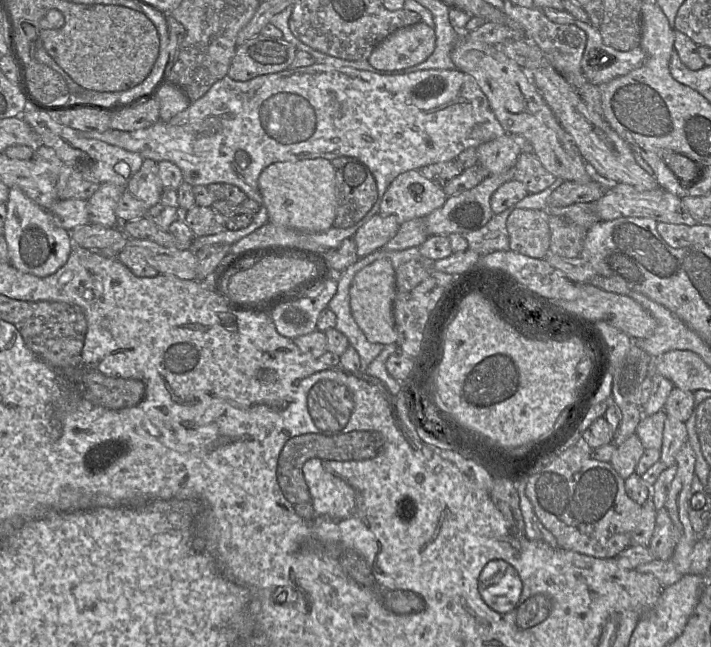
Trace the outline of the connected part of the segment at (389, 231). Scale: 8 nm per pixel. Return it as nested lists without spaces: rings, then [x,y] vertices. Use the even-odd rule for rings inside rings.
[[[374,215],[353,236],[359,259],[383,248],[397,234],[399,227],[394,215]]]

